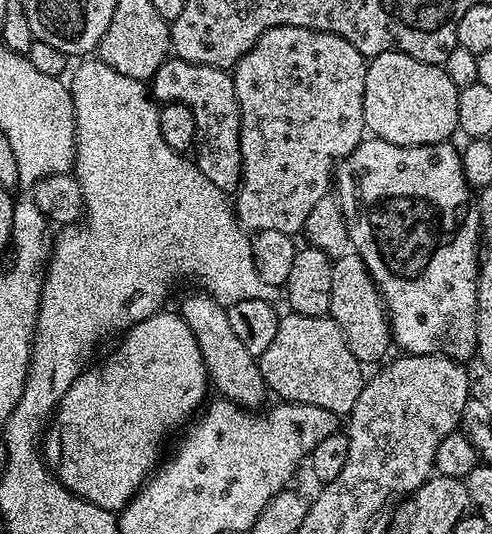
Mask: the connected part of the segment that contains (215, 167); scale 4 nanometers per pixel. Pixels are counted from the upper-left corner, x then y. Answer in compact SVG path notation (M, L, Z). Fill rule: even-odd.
M169 58L150 81L150 95L153 101L165 104L185 104L190 106L196 123L196 142L194 145L194 159L196 165L222 190L225 194L232 194L239 189L240 178L244 175L244 159L240 149L240 107L236 97L236 87L232 76L223 68L211 68L205 64L191 64L185 60Z

